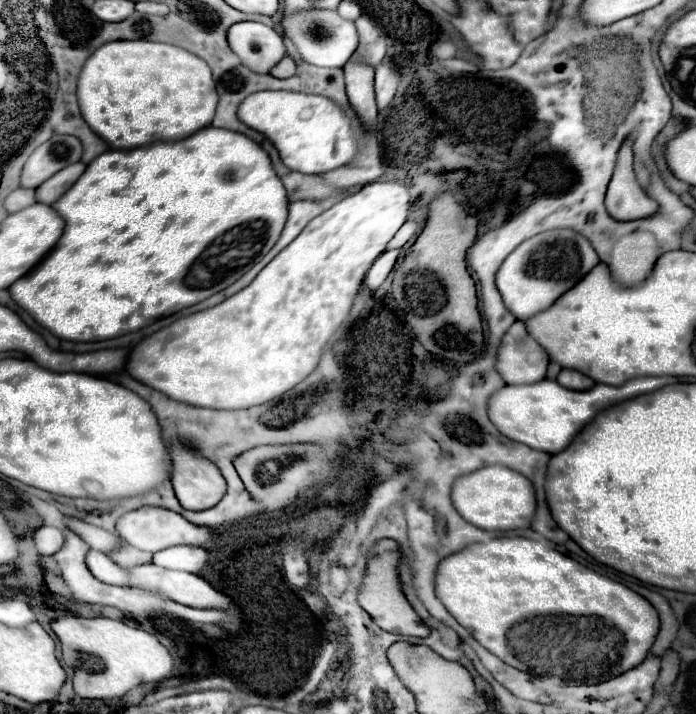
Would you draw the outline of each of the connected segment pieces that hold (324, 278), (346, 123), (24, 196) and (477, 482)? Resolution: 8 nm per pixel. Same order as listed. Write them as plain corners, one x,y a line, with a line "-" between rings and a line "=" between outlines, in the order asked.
372,182
356,194
340,200
306,224
306,228
286,246
250,286
226,298
214,308
178,318
174,324
142,340
130,354
128,372
140,382
168,394
178,402
202,408
238,410
264,404
314,372
330,336
350,314
354,298
386,244
410,214
410,192
402,182
=
290,90
254,92
244,98
238,108
238,118
246,126
262,132
278,148
282,162
290,170
302,174
326,174
350,164
356,156
356,140
350,128
350,118
326,96
=
18,188
18,190
8,194
8,198
4,202
4,208
10,214
14,214
18,210
24,210
26,206
32,206
32,204
36,204
36,192
28,190
28,188
=
484,466
468,476
460,476
452,486
452,502
464,520
490,532
530,528
536,514
536,494
532,482
506,466

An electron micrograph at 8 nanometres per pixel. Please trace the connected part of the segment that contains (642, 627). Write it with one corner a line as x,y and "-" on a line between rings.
492,538
488,542
476,542
466,546
464,550
444,558
438,564
438,578
436,578
436,590
438,590
438,598
440,602
450,610
450,614
454,614
454,618
466,626
466,630
470,630
470,634
474,634
474,638
478,638
478,642
482,642
482,646
486,646
486,650
490,650
492,654
496,654
498,658
502,658
506,664
522,670
522,672
530,672
530,676
560,676
562,680
570,680
570,682
580,682
580,684
600,684
606,682
610,678
616,678
632,668
636,668
638,664
644,662
644,658
650,654
650,648
658,636
660,630
660,616
658,610
640,594
636,594
634,590
630,590
628,586
602,576
594,570
590,570
588,566
582,566
580,562
572,560
570,556
548,548
536,540
530,538

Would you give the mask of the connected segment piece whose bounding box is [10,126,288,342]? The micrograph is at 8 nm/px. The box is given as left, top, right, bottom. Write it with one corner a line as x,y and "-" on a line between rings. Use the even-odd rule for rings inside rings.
214,126
202,128
180,142
156,142
134,150
106,150
88,164
82,178
52,208
66,222
64,234
32,274
10,286
10,294
38,324
54,336
72,342
98,342
136,332
160,316
176,314
224,290
230,282
218,282
208,290
190,290
184,284
194,258
218,234
254,220
268,222
272,238
278,238
288,218
286,188
274,172
266,150
240,132

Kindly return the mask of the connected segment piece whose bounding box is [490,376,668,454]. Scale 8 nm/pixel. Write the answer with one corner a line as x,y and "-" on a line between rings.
666,376
658,378
634,378
628,380
622,386
608,386
608,384
596,384
590,390
568,390
560,386
556,380
542,380
536,384
524,384
524,386
504,386
498,390
498,394
492,394
490,398
490,420
498,430
508,436
510,440
522,442
534,450
544,450
548,454
558,454
564,450
570,440
576,436
576,432
590,422
602,408
614,406
618,402
624,402
628,398
658,390
660,386
668,386

